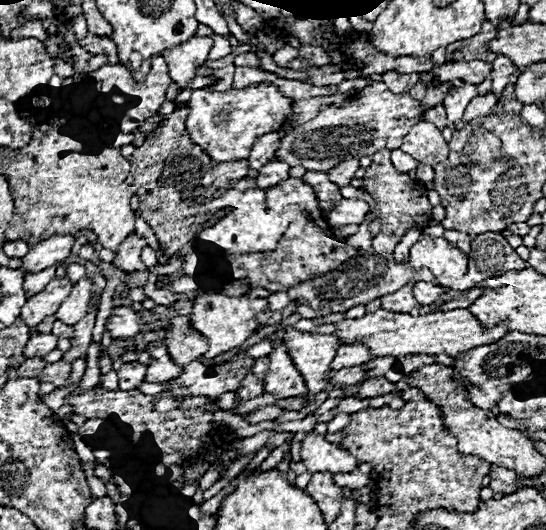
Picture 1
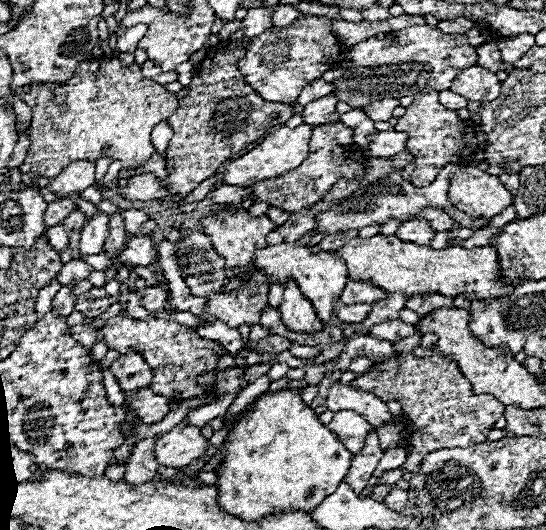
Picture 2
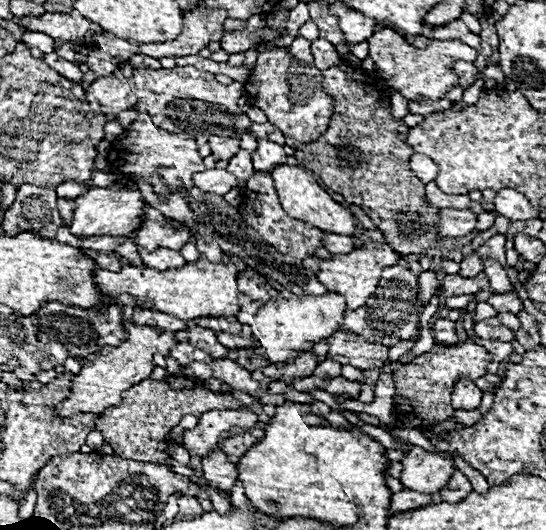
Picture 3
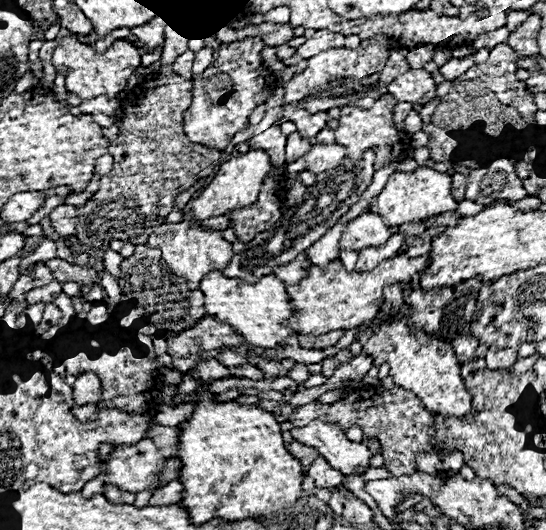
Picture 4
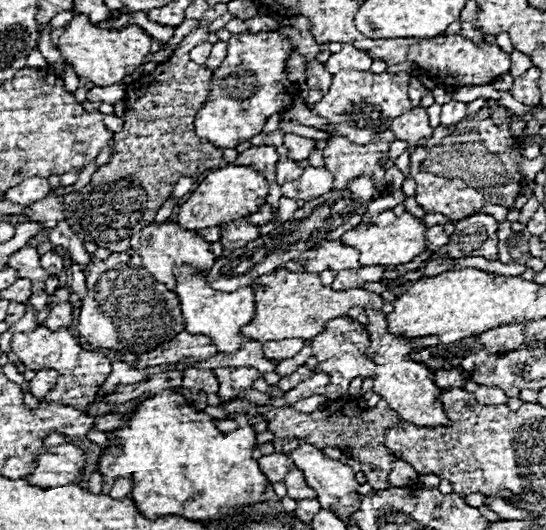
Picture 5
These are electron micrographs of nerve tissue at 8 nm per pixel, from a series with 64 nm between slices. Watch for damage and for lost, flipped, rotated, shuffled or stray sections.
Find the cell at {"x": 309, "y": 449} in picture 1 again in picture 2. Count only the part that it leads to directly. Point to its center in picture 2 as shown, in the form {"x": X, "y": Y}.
{"x": 342, "y": 398}

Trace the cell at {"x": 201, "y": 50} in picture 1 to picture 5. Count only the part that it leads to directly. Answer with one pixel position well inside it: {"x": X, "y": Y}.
{"x": 174, "y": 15}

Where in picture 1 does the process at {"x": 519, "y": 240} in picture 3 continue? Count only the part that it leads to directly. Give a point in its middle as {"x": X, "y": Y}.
{"x": 33, "y": 284}

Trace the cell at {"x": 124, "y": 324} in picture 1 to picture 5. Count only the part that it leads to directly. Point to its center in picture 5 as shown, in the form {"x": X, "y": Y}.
{"x": 26, "y": 261}

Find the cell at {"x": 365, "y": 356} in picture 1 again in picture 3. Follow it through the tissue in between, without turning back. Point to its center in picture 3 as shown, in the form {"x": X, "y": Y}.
{"x": 228, "y": 324}

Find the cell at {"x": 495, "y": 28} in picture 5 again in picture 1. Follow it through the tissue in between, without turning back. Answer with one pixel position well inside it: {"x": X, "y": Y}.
{"x": 526, "y": 44}

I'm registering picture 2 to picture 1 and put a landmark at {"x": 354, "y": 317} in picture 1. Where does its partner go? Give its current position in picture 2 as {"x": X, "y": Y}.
{"x": 364, "y": 241}

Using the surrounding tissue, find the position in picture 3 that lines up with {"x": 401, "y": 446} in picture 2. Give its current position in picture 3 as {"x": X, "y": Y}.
{"x": 182, "y": 457}

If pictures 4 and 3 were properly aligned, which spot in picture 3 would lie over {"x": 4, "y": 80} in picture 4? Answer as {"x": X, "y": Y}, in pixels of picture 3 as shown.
{"x": 527, "y": 77}

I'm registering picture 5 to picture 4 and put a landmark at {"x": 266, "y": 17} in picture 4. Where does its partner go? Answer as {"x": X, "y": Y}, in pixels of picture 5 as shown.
{"x": 294, "y": 21}

